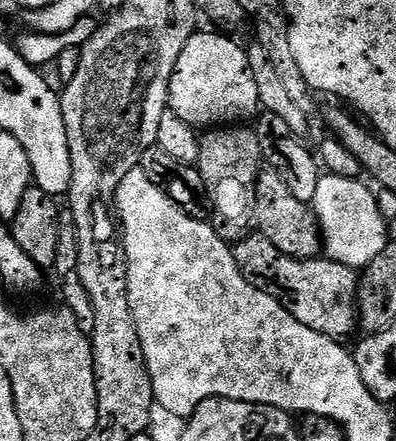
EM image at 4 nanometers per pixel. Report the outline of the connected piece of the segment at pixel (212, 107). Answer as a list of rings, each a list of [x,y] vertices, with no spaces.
[[[218,30],[212,32],[195,31],[192,38],[180,50],[180,58],[176,62],[176,70],[170,83],[169,111],[175,112],[184,122],[188,122],[196,130],[210,130],[215,126],[234,126],[246,119],[257,117],[260,112],[258,95],[256,94],[256,78],[252,78],[250,58],[245,47],[241,48],[229,35]]]

